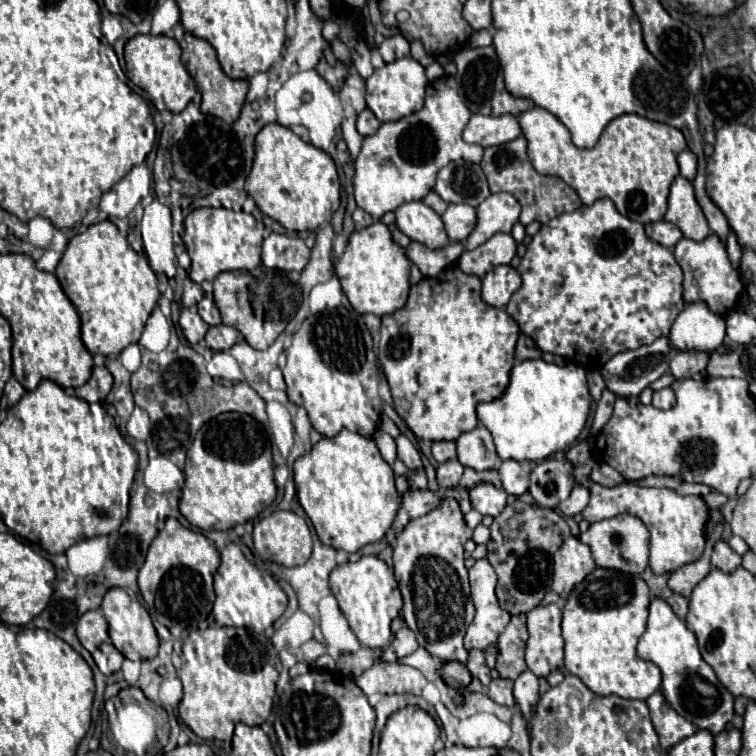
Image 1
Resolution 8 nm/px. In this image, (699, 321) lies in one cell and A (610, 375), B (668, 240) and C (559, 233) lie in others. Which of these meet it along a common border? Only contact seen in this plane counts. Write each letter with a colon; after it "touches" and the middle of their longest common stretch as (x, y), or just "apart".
A: touches (669, 344)
B: apart
C: touches (674, 320)

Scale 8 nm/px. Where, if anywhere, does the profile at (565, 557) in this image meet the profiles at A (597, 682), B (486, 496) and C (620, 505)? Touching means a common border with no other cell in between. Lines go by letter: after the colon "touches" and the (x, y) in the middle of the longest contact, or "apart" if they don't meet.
A: touches (578, 583)
B: apart
C: apart

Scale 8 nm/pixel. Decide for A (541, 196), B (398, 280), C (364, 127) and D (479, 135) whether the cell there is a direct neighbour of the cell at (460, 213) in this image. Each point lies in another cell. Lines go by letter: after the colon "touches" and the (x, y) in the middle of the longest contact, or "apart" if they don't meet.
A: apart
B: apart
C: apart
D: apart

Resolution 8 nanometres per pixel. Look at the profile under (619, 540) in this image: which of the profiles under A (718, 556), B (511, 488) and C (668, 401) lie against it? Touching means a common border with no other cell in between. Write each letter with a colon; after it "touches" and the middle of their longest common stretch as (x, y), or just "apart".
A: apart
B: apart
C: apart

